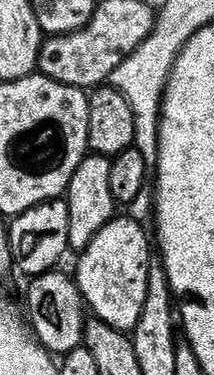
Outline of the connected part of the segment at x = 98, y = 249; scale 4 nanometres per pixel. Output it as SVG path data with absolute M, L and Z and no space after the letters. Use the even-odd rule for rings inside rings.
M113 216L98 232L94 232L94 240L86 244L86 248L79 251L74 269L76 287L80 289L80 295L84 297L85 307L95 317L102 319L106 324L114 328L128 332L138 320L142 312L142 300L146 300L146 280L148 279L148 264L150 255L148 255L148 242L150 246L150 234L143 230L132 218L120 218Z

